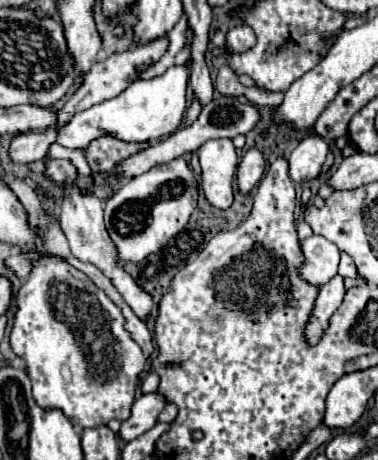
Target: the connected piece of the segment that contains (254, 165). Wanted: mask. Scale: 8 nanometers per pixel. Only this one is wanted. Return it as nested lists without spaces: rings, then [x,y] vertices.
[[[250,147],[244,153],[244,157],[238,165],[238,173],[236,173],[240,193],[252,191],[260,183],[260,179],[264,175],[264,167],[266,167],[266,161],[264,161],[262,153],[256,147]]]

